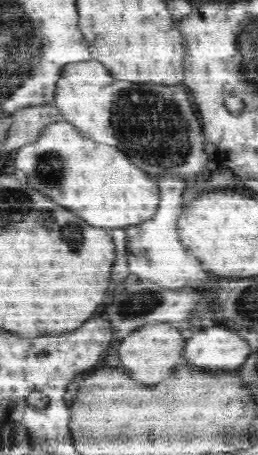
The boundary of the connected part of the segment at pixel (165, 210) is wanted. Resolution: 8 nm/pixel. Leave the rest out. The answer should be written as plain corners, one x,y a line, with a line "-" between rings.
178,176
159,179
159,185
162,188
160,212
146,222
125,228
127,234
125,250
130,264
129,269
144,280
154,280
168,288
178,288
184,284
198,286
198,282
202,282
206,278
206,272
200,268
196,258
186,258
186,254
190,254
190,250
178,240
177,220
183,211
180,204
182,204
182,192
186,188
186,182

